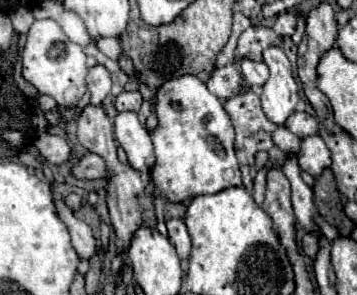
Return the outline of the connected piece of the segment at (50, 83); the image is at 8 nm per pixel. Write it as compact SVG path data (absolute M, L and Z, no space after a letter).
M37 19L29 27L27 43L23 49L23 77L41 93L51 95L59 105L75 105L87 91L85 87L85 51L81 45L69 41L69 37L59 29L53 19Z

